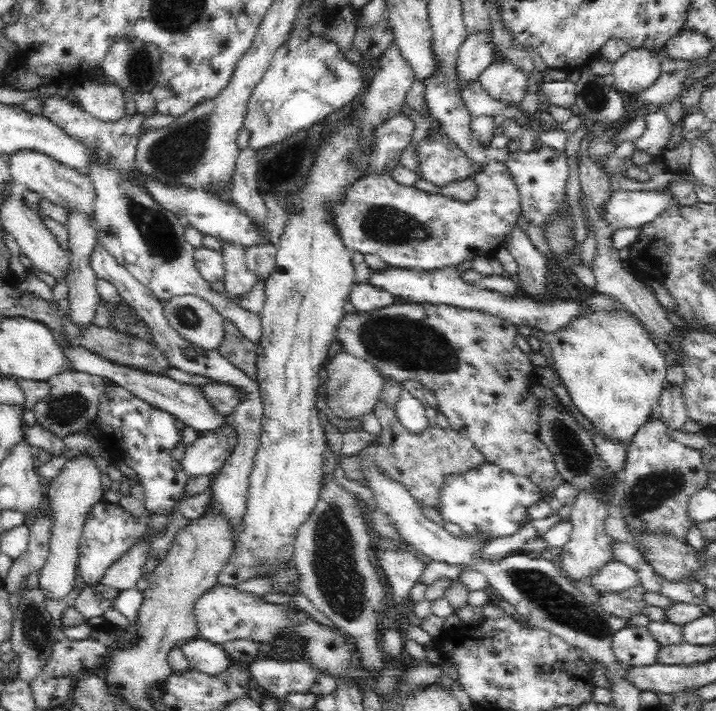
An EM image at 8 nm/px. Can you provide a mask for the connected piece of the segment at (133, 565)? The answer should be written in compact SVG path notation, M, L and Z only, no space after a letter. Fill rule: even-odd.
M142 543L134 545L117 563L114 563L102 578L100 584L93 586L98 597L102 598L100 591L104 587L116 588L118 591L136 587L140 580L144 565L144 550L146 545Z

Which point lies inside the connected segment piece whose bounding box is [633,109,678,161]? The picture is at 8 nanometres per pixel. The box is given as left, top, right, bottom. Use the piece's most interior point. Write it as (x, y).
(659, 129)

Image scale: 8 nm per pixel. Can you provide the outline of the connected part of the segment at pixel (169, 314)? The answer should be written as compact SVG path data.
M194 295L172 297L164 302L167 327L194 348L216 352L224 339L224 319L204 299Z

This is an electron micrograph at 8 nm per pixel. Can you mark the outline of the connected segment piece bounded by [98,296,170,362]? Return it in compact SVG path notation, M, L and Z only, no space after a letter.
M118 296L118 300L106 300L105 298L98 298L98 304L102 302L104 308L106 308L106 318L108 318L108 324L110 324L109 329L117 334L126 336L127 338L134 338L135 340L140 340L149 346L152 346L155 350L159 350L167 361L170 362L170 359L164 355L164 351L158 347L158 343L154 341L154 333L150 331L150 327L146 324L146 321L141 317L141 314L134 308L129 302L126 302L121 296Z

